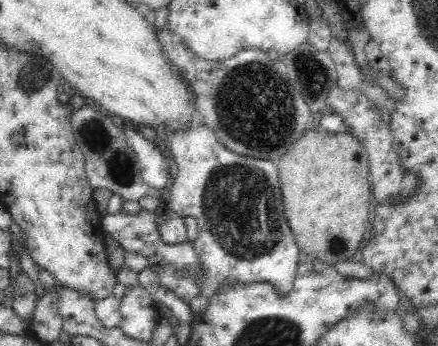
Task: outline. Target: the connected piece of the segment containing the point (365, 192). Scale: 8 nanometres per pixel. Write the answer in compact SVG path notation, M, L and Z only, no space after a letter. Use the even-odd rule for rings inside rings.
M317 127L307 129L302 136L293 143L293 147L290 147L289 151L286 151L285 155L280 157L278 178L282 191L285 219L287 220L287 224L289 224L289 228L291 228L291 232L293 232L293 238L295 238L295 242L297 242L297 246L299 246L299 251L301 251L301 253L307 253L309 259L319 259L329 266L334 266L340 261L351 259L351 257L355 255L355 251L359 249L359 245L361 245L361 241L363 241L363 237L365 237L365 229L367 229L368 224L371 222L372 216L372 193L369 185L370 177L368 166L369 158L364 153L364 149L365 146L363 146L363 142L359 142L359 138L357 138L353 132L341 129L337 133L327 133L327 131L323 131L322 128Z

